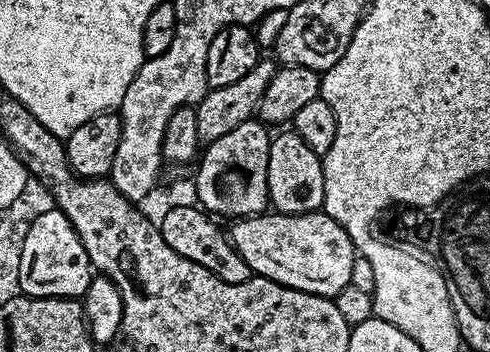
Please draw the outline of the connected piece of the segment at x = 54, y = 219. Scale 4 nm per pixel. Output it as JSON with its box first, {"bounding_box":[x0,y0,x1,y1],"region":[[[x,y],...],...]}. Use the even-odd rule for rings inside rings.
{"bounding_box":[19,208,95,298],"region":[[[58,208],[49,210],[35,218],[23,239],[23,252],[19,257],[19,286],[27,296],[51,298],[52,296],[84,297],[93,281],[95,269],[89,263],[87,250],[83,250],[83,242],[79,234],[75,234],[75,226]]]}

